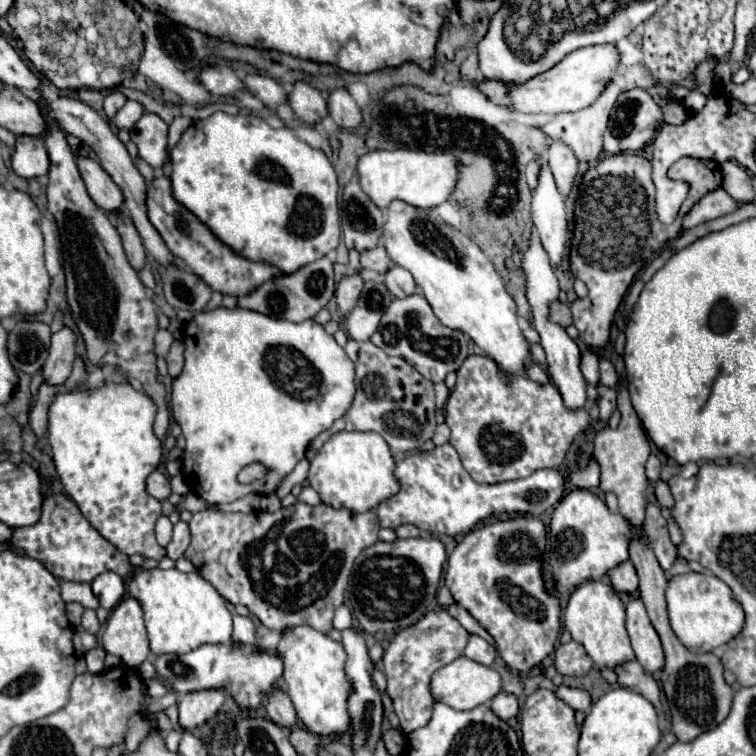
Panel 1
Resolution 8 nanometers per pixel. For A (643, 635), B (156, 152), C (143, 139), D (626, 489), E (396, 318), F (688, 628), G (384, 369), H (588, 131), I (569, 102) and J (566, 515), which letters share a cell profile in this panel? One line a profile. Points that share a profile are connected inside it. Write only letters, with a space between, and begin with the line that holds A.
A
B C
D
E
F
G
H
I
J

